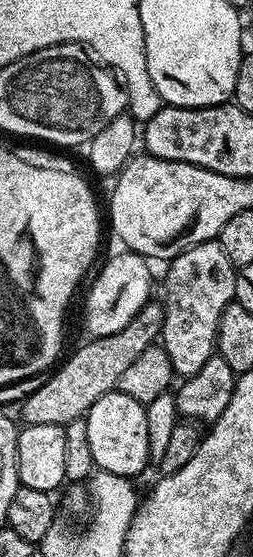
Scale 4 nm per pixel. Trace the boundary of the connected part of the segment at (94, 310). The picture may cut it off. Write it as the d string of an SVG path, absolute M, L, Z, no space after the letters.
M121 250L121 255L112 255L104 263L100 272L95 272L96 280L84 299L84 327L91 338L101 339L118 333L134 321L134 317L150 302L152 291L152 271L149 260L135 251Z

